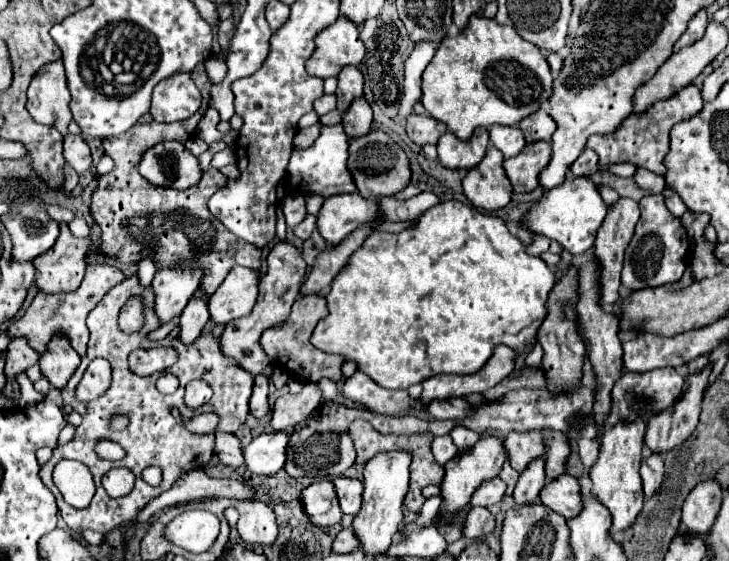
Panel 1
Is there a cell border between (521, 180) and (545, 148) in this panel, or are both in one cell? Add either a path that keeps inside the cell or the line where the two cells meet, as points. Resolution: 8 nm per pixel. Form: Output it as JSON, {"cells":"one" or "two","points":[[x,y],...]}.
{"cells":"one","points":[[529,161]]}

